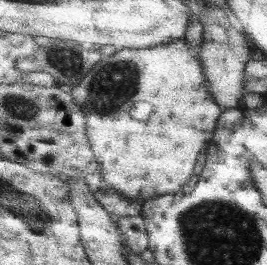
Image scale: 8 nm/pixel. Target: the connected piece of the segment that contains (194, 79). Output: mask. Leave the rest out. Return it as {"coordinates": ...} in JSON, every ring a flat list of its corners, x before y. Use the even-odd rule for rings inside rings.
{"coordinates":[[180,40,180,41,175,41,175,42,172,42,172,43,168,43,168,44,162,44,162,45,158,45,158,46,154,46,154,47,152,47,152,48,150,48,150,47,146,47,146,48,141,48,141,49,140,49,140,50,132,50,132,49,122,49,122,50,119,50,119,51,118,51,118,50,116,50,116,52,115,52,115,53,114,53,114,54,113,54,113,55,111,55,111,56,109,56,109,57,105,57,105,56,104,56,104,57,103,57,103,59,102,59,102,60,101,60,101,61,100,61,100,62,98,62,98,64,95,64,95,65,94,65,94,66,93,66,93,68,92,68,92,69,90,69,90,70,89,70,89,72,88,72,88,73,86,73,86,74,84,74,84,76,82,76,82,78,81,78,81,81,78,81,78,82,77,82,77,83,76,83,76,84,75,84,75,85,74,85,74,86,73,86,73,87,72,87,72,95,73,95,73,97,74,97,74,100,75,100,75,101,76,101,76,102,77,102,77,103,78,103,78,104,79,104,79,105,80,105,80,106,81,106,81,107,82,107,82,110,85,110,85,113,86,113,86,120,87,120,87,134,88,134,88,135,89,135,89,141,90,141,90,144,91,144,91,147,92,147,92,150,93,150,93,151,94,151,94,154,95,154,95,157,96,157,96,158,97,158,97,161,98,161,98,162,99,162,99,163,100,163,100,166,101,166,101,172,100,172,100,176,101,176,101,178,102,178,102,179,103,179,103,180,104,180,104,182,106,182,106,184,108,184,108,186,110,186,110,188,113,188,113,189,114,189,114,190,115,190,115,191,116,191,116,192,119,192,119,193,120,193,120,194,123,194,123,195,124,195,124,196,125,196,125,197,126,197,126,198,127,198,127,199,128,199,128,200,133,200,133,201,134,201,134,202,138,202,138,201,139,201,139,200,144,200,144,202,145,202,145,201,146,201,146,200,150,200,150,199,151,199,151,198,154,198,154,197,156,197,156,196,164,196,164,195,166,195,166,194,174,194,174,195,176,195,176,194,178,194,178,193,180,193,180,192,181,192,181,191,182,191,182,188,184,188,184,186,186,186,186,184,188,184,188,180,190,180,190,178,192,178,192,174,195,174,195,173,197,173,197,172,198,172,198,169,199,169,199,168,200,168,200,166,201,166,201,165,202,165,202,164,196,164,196,162,202,162,202,163,203,163,203,161,204,161,204,160,198,160,198,158,203,158,203,156,200,156,200,154,202,154,202,150,204,150,204,148,206,148,206,146,208,146,208,145,209,145,209,142,210,142,210,141,211,141,211,140,212,140,212,137,213,137,213,134,214,134,214,131,215,131,215,130,216,130,216,127,217,127,217,126,218,126,218,121,219,121,219,118,220,118,220,117,221,117,221,116,222,116,222,113,223,113,223,111,224,111,224,109,223,109,223,108,222,108,222,107,221,107,221,106,220,106,220,105,219,105,219,104,218,104,218,103,217,103,217,102,216,102,216,100,214,100,214,99,213,99,213,94,211,94,211,92,210,92,210,91,209,91,209,86,208,86,208,85,207,85,207,78,206,78,206,75,205,75,205,70,204,70,204,67,203,67,203,64,202,64,202,63,201,63,201,58,200,58,200,57,199,57,199,55,198,55,198,48,193,48,193,47,192,47,192,46,190,46,190,45,188,45,188,44,187,44,187,43,185,43,185,41,184,41,184,40],[146,112,148,112,148,114,150,114,150,118,148,118,148,122,146,122,146,120,144,120,144,116,142,116,142,114,146,114],[134,114,140,114,140,116,142,116,142,120,138,120,138,118,134,118]]}

